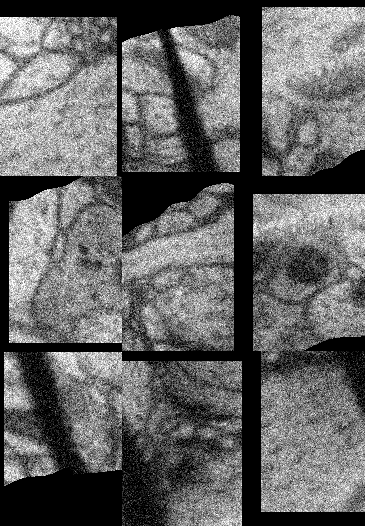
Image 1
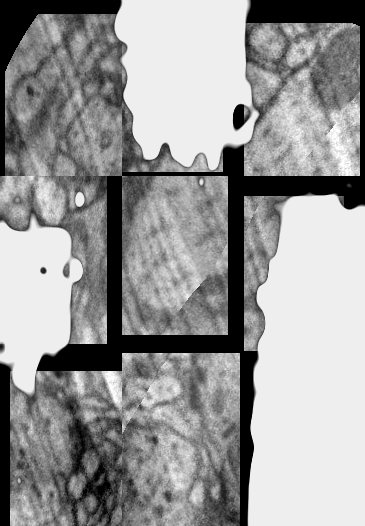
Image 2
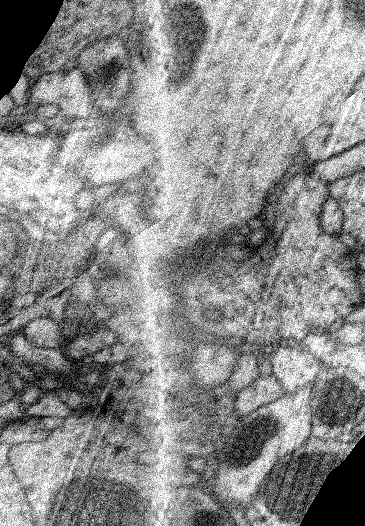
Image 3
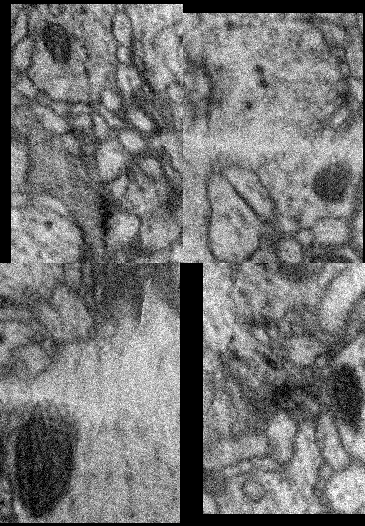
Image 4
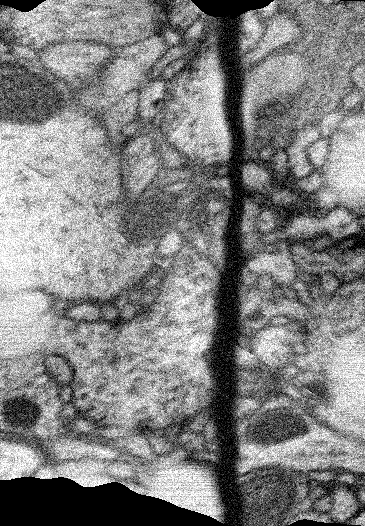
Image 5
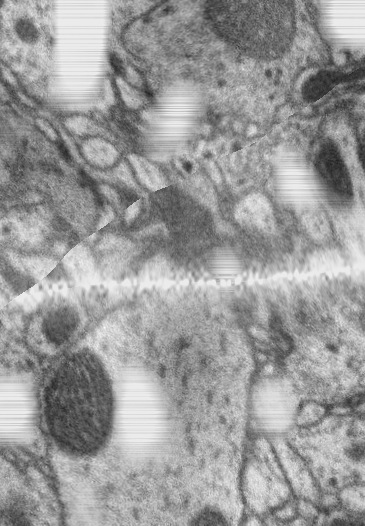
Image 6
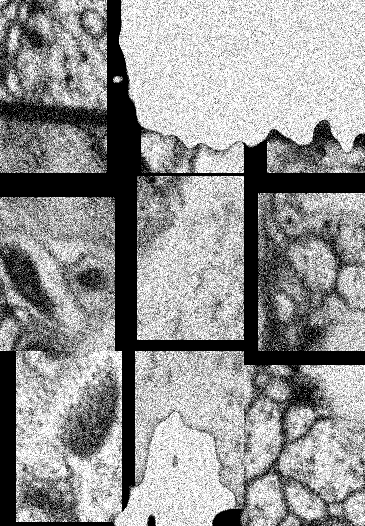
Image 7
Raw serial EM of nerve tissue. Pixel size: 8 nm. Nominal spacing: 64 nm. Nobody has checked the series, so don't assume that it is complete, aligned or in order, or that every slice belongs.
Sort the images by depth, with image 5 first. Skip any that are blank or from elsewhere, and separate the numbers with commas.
5, 4, 3, 6, 2, 7, 1

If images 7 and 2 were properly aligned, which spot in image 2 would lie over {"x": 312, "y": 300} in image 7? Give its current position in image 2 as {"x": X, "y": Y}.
{"x": 89, "y": 206}

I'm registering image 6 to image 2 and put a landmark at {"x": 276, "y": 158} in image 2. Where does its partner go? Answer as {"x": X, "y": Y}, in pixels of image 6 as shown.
{"x": 212, "y": 431}

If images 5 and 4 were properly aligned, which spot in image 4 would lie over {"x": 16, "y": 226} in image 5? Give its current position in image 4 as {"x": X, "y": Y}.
{"x": 162, "y": 451}

